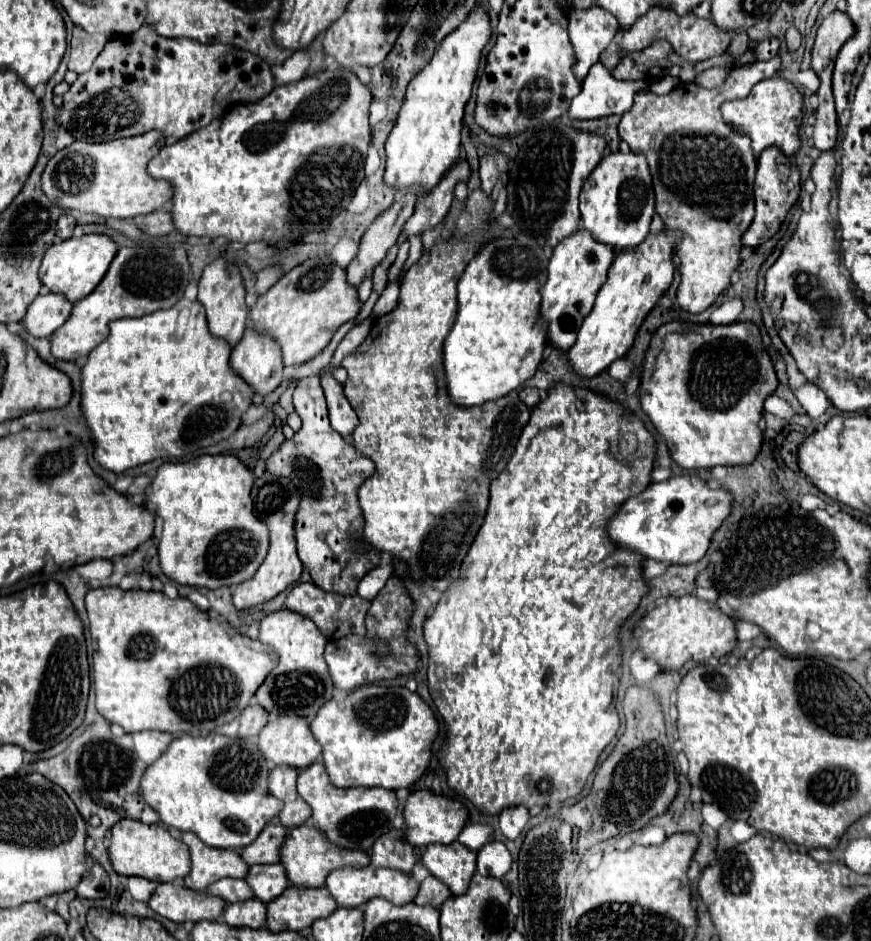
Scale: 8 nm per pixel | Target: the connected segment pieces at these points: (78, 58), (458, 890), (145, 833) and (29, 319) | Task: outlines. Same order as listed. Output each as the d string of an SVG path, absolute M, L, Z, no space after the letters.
M75 26L69 48L69 70L77 74L87 72L107 40L105 34L87 34L83 28Z
M457 840L447 846L429 844L423 852L423 864L435 878L443 880L453 894L463 894L475 874L477 852L467 850L467 846Z
M141 820L117 822L111 830L109 858L113 868L123 876L143 876L153 882L173 882L191 872L191 858L187 846L173 838L161 824L143 824Z
M39 294L27 310L25 328L31 336L47 338L67 322L67 318L71 316L71 308L73 304L67 302L63 294Z

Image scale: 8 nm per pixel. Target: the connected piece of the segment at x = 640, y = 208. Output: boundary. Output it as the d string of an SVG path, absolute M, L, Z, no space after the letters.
M611 152L589 174L581 190L581 220L595 240L611 244L615 250L633 248L649 234L649 224L655 214L655 194L649 166L643 154Z

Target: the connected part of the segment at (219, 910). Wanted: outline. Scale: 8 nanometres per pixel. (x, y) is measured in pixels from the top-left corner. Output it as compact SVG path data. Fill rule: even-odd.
M159 884L147 904L157 914L173 922L219 920L225 910L223 898L215 898L207 892L187 890L181 884Z

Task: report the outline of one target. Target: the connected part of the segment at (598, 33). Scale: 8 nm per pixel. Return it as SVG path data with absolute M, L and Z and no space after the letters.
M599 6L569 12L569 38L577 56L573 70L579 80L587 76L595 62L599 62L599 54L613 42L617 32L617 18Z

